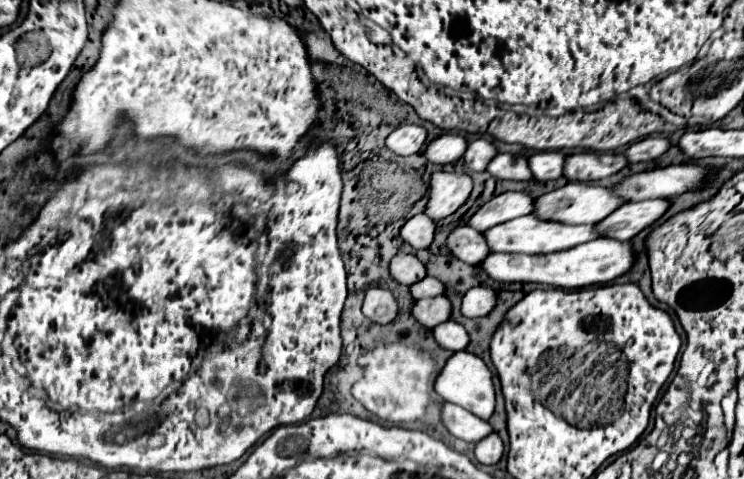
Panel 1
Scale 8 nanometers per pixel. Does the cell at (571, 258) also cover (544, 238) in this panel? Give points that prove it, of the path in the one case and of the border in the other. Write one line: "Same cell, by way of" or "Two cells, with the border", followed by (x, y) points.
Two cells, with the border (491, 252), (536, 256), (555, 253), (556, 251), (565, 251), (566, 249), (576, 247), (576, 245), (593, 241), (599, 238), (600, 235)

